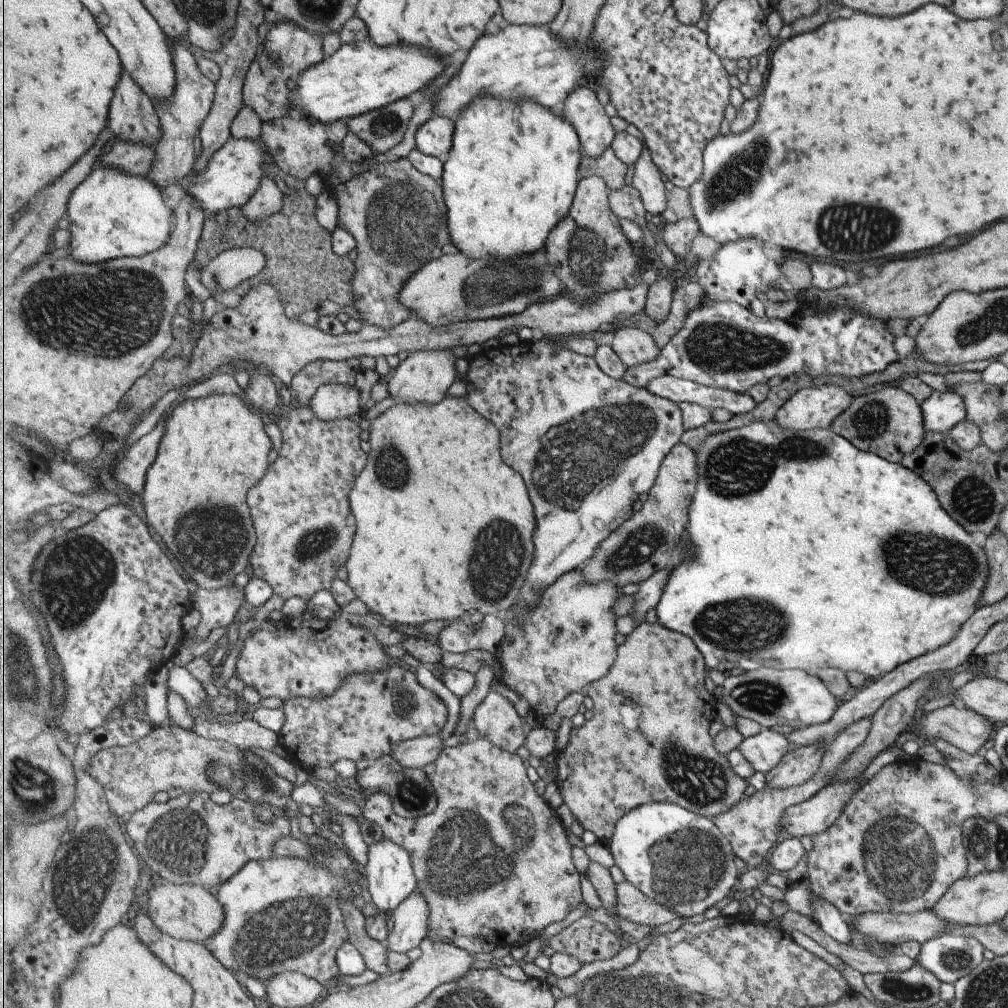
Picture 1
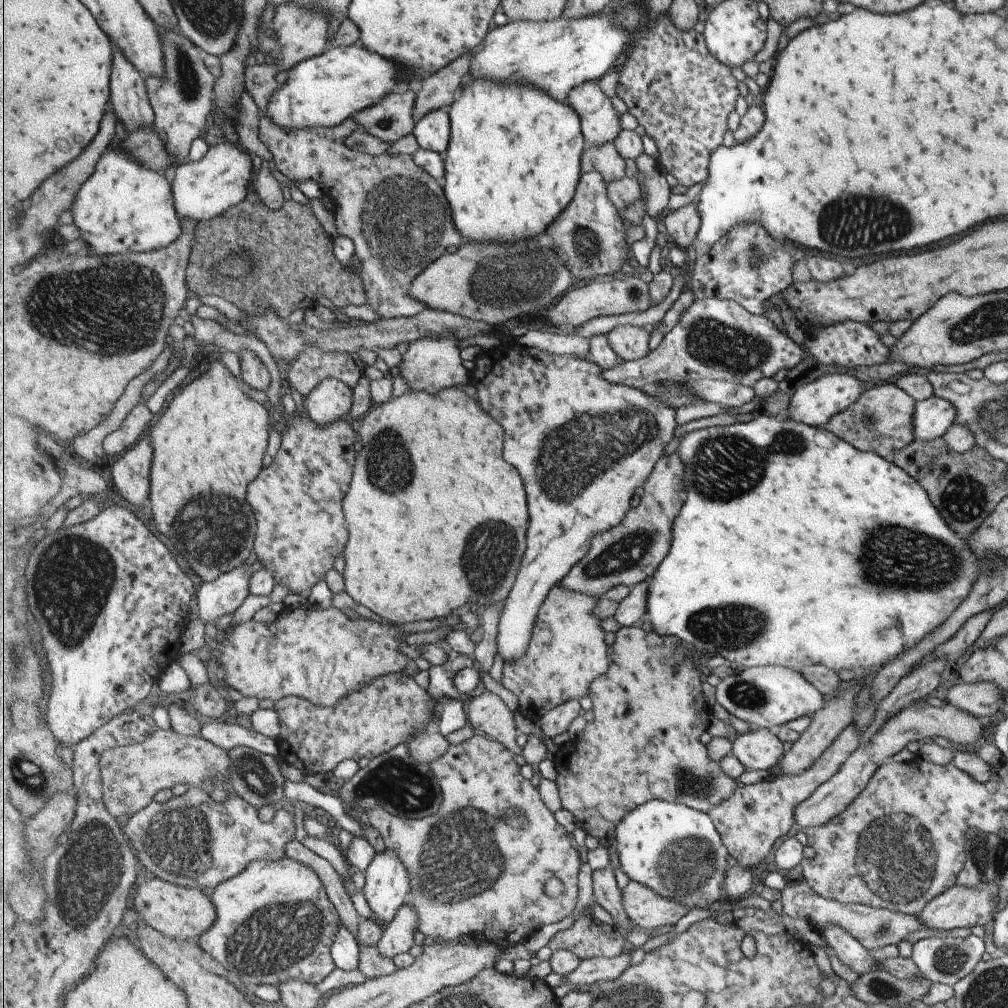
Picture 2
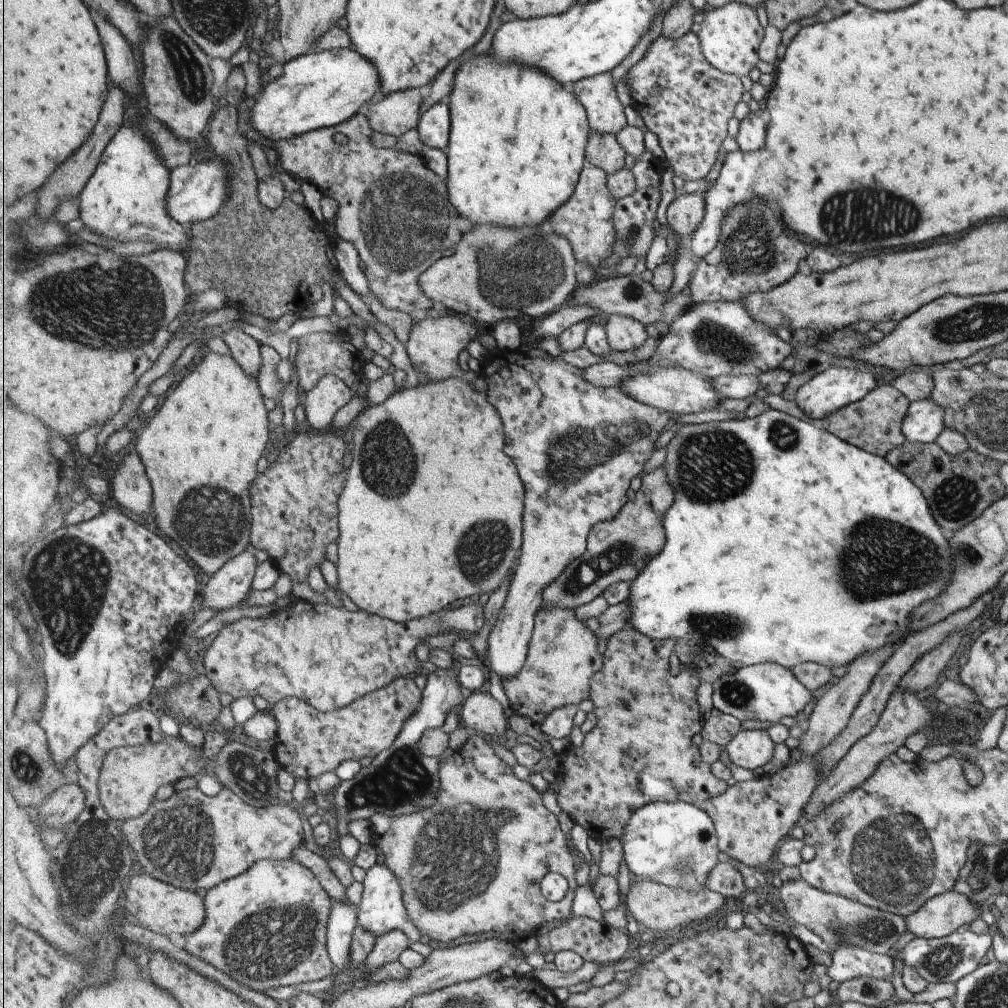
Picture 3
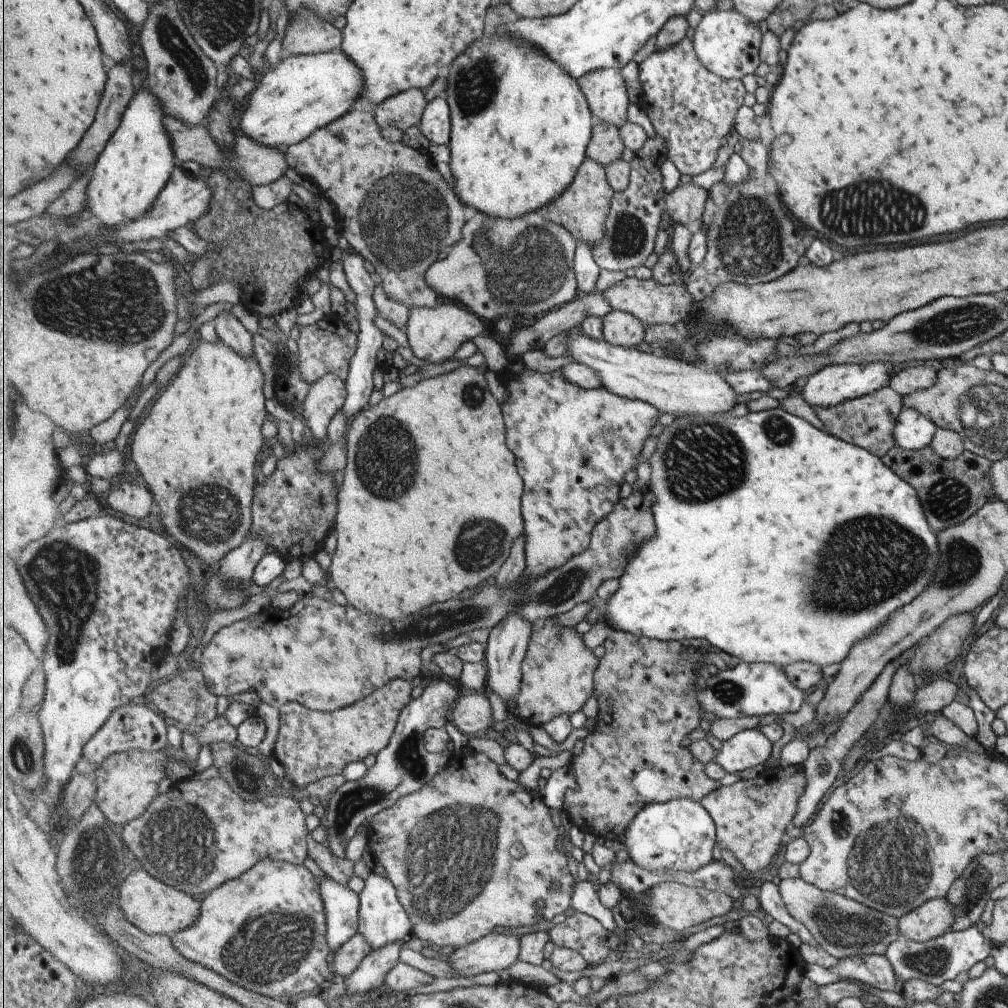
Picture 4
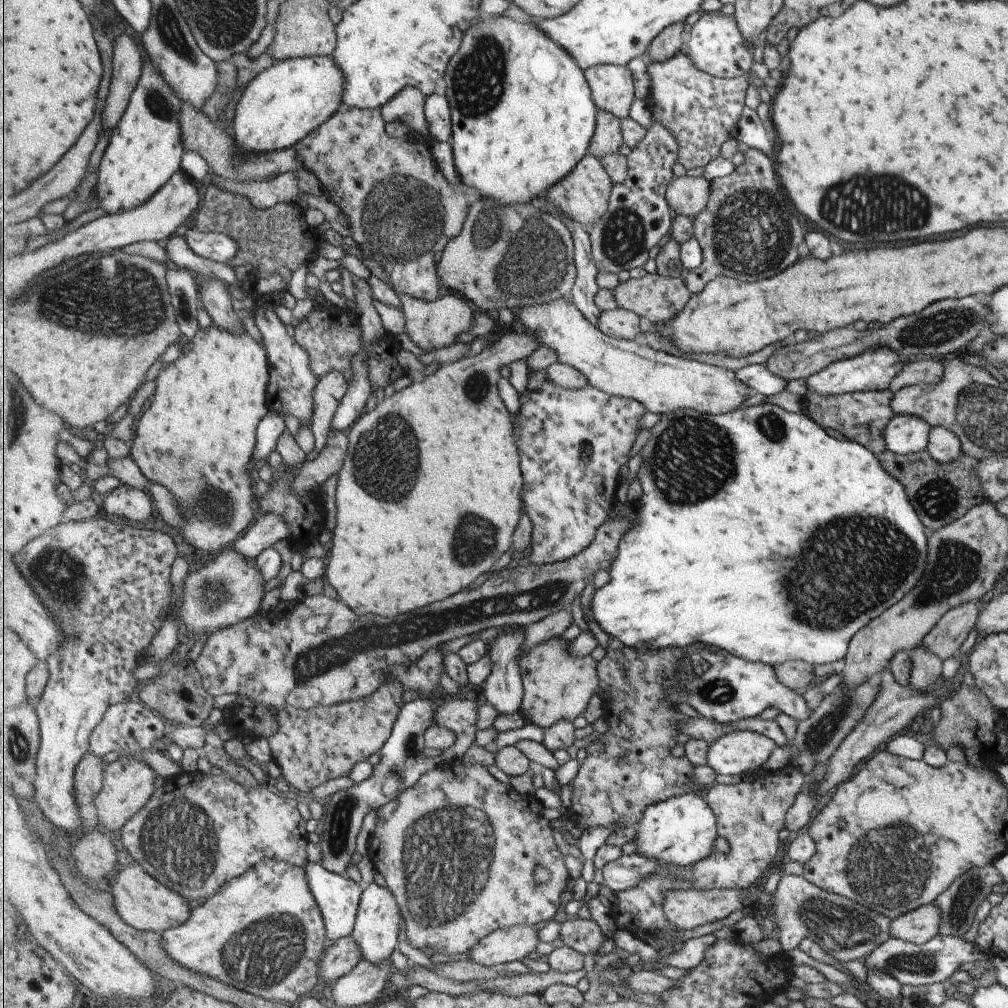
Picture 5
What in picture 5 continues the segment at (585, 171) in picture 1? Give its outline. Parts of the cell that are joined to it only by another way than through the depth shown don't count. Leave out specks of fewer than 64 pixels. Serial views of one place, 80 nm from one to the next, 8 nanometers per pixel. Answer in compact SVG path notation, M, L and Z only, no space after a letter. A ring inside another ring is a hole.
M598 110L596 131L588 152L601 159L604 156L619 154L623 146L622 120L606 110Z

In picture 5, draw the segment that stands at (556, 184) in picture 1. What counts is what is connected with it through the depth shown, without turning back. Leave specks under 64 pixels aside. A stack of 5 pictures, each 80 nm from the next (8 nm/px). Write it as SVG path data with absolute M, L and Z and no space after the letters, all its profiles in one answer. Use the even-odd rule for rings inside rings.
M493 16L489 20L483 19L481 24L469 28L465 34L465 42L461 45L457 54L451 58L448 70L444 78L447 90L445 94L449 96L452 105L452 145L454 148L454 159L457 172L462 178L463 184L476 188L480 198L493 199L500 205L529 204L539 196L547 196L557 183L561 182L568 174L571 174L575 167L585 158L589 152L589 147L596 131L598 119L598 106L592 95L592 88L588 83L585 70L576 61L568 50L562 49L560 45L551 40L544 33L540 26L531 22L515 22L511 18Z

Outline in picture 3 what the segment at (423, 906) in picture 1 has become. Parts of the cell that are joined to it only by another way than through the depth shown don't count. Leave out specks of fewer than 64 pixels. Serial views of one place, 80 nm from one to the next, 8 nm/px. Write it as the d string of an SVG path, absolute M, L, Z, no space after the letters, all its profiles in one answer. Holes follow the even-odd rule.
M399 929L381 935L367 958L366 967L371 972L373 969L384 967L385 963L399 961L399 957L409 949L410 944L409 936Z

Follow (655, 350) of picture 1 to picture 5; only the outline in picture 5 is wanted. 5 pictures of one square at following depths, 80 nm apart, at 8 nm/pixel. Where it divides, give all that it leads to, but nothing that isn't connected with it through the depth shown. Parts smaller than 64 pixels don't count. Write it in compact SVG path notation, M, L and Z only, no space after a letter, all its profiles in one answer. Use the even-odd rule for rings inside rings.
M617 307L603 311L600 323L597 325L607 336L617 337L628 341L640 340L641 316L636 312Z

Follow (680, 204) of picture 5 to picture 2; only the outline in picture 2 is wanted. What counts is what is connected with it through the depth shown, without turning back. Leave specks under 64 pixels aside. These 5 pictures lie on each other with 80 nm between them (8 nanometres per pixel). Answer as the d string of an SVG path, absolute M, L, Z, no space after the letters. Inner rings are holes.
M696 202L681 207L669 214L664 220L670 244L692 254L694 241L702 225L702 218Z

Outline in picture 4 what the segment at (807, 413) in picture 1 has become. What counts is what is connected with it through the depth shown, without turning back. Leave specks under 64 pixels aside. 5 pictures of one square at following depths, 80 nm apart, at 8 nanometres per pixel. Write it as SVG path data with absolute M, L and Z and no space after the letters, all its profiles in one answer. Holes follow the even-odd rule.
M890 363L829 364L810 374L801 384L801 398L813 407L832 407L846 400L859 398L885 386L891 378Z

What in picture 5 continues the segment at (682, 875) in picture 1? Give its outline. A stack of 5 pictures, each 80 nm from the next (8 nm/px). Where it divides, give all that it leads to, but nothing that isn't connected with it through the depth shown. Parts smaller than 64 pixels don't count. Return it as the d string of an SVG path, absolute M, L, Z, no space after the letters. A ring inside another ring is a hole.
M685 793L649 807L634 828L635 853L678 867L692 867L706 859L717 842L717 818L701 797Z

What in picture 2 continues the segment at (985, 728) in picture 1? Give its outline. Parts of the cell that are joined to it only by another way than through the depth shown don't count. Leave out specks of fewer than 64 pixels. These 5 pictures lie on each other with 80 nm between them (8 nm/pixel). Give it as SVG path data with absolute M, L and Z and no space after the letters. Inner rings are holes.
M948 702L942 707L914 706L913 704L901 709L894 717L887 719L874 737L865 743L861 741L856 749L842 762L833 776L820 784L803 802L797 803L792 812L792 819L799 830L809 827L820 827L833 817L843 812L847 805L857 796L867 784L875 769L883 762L891 759L911 740L922 743L924 740L938 736L949 740L961 749L970 749L971 744L979 738L982 726L975 715L962 711Z

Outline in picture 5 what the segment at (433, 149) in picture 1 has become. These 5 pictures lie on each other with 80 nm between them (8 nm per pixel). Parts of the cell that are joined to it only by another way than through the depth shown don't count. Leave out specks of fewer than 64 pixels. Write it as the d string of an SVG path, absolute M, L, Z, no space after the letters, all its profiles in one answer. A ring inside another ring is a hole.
M433 93L427 96L426 119L431 141L452 142L452 105L446 94Z

